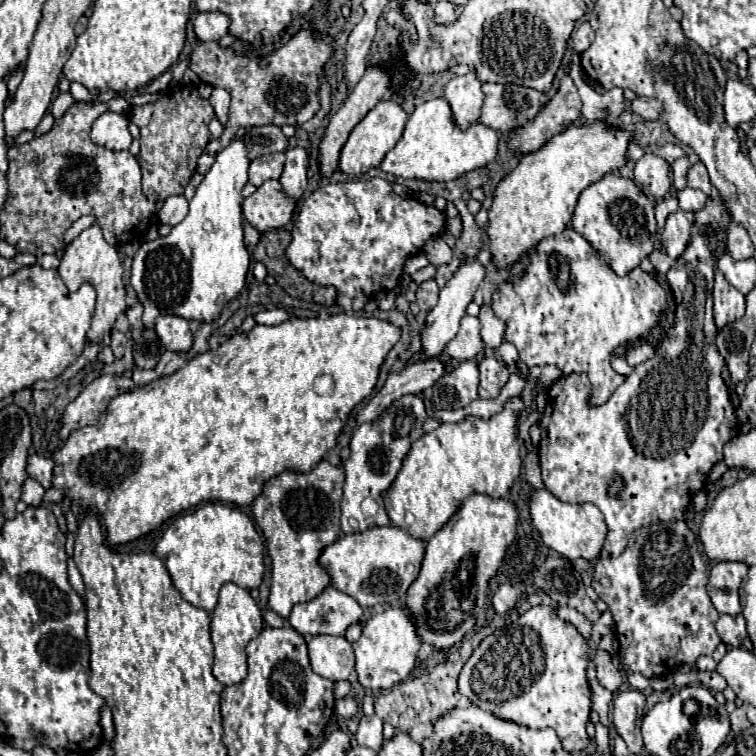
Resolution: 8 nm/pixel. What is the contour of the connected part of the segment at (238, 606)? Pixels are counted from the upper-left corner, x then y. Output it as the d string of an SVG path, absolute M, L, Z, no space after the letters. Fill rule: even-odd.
M226 583L220 589L218 595L218 605L210 615L210 633L212 633L212 643L216 651L214 659L214 677L222 685L234 685L246 679L248 675L248 663L246 663L246 645L262 631L264 621L262 613L256 605L256 601L250 597L250 593L234 583Z

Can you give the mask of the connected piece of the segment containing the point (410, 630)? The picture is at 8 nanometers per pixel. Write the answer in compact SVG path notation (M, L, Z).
M388 607L382 613L370 617L362 629L360 639L354 645L356 651L356 673L358 681L366 689L388 689L400 681L404 681L416 665L416 655L420 649L420 637L416 635L416 627L408 619L404 607Z

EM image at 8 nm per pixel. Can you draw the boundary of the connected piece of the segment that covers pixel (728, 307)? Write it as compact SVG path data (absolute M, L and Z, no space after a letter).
M716 271L712 295L714 295L714 321L718 329L744 315L744 295L736 291L736 287L732 287L720 271Z

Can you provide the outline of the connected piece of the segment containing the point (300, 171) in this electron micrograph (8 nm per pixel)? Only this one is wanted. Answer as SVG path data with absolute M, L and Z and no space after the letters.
M300 147L288 149L284 171L282 171L282 177L278 179L286 197L302 199L302 195L306 191L306 185L308 185L306 169L308 169L308 153Z

